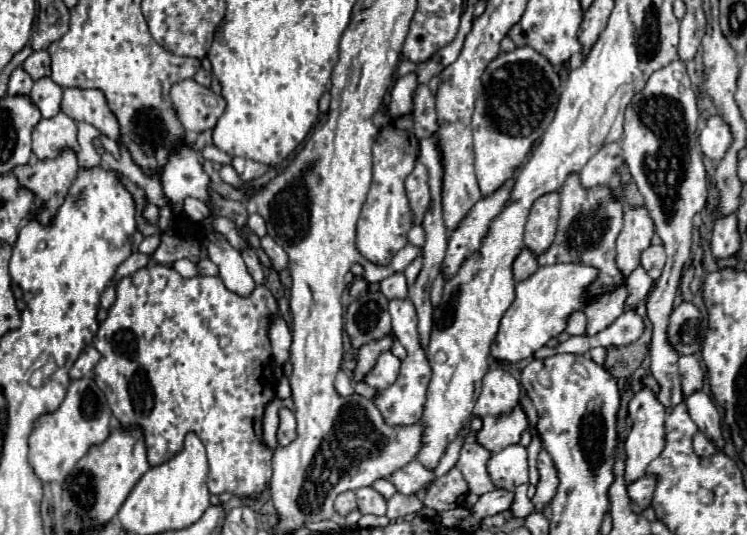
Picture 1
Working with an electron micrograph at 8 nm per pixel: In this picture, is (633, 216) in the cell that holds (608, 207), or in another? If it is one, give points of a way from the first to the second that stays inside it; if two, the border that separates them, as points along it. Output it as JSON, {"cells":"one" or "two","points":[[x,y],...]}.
{"cells":"two","points":[[625,278],[622,270],[616,263],[616,241],[623,229],[623,214],[626,204]]}

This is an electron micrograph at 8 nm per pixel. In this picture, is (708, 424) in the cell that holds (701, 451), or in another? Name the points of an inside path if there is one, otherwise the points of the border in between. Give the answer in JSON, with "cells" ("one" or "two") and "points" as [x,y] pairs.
{"cells":"two","points":[[699,430],[702,433],[704,433],[704,435],[706,435],[706,437],[713,444],[715,444],[715,446],[719,450]]}

